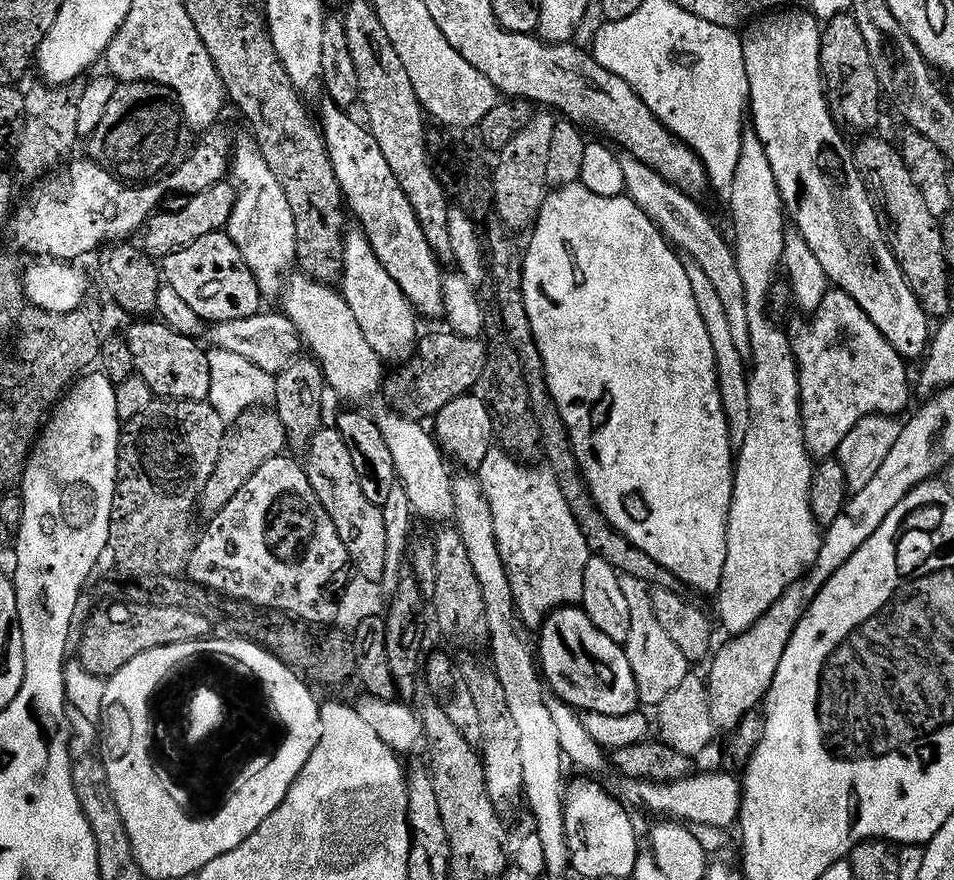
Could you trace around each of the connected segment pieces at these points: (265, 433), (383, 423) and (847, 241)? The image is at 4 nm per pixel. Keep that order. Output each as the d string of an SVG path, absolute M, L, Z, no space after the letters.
M259 406L242 413L225 431L218 466L214 466L214 474L200 495L199 515L211 522L218 514L222 514L222 510L226 510L226 506L230 506L230 502L238 495L238 490L242 490L242 486L246 486L246 482L250 482L250 478L254 478L254 474L266 466L266 462L285 455L288 447L288 435L276 411Z
M386 408L375 412L374 419L382 433L382 438L386 441L386 446L390 449L390 454L394 457L397 479L406 489L413 511L426 520L438 522L437 524L446 524L453 521L456 515L456 503L454 502L452 486L454 478L447 468L449 465L443 449L437 443L435 437L429 431L427 433L419 421L411 420Z
M791 6L773 10L743 29L742 54L750 82L750 124L752 120L751 127L766 150L770 170L774 170L787 219L796 223L793 224L795 231L806 238L806 246L810 246L818 262L822 262L822 270L826 270L829 281L862 306L866 318L878 326L882 338L886 338L886 342L890 342L905 361L919 361L927 353L930 343L930 318L922 310L894 258L882 227L882 217L876 211L856 165L852 163L853 149L850 144L848 148L847 142L840 137L841 129L828 109L824 77L820 74L821 31L821 21L811 11L804 9L803 12Z

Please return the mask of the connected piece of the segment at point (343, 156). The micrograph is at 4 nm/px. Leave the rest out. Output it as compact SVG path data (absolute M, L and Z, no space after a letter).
M329 98L322 99L320 116L318 112L318 127L324 136L326 150L330 154L330 166L334 166L334 178L338 178L338 186L344 195L344 202L349 213L356 215L359 231L364 233L370 242L378 262L382 262L382 270L398 282L402 294L412 303L412 309L417 317L436 320L445 315L443 302L443 282L445 273L440 272L442 261L434 254L430 242L426 242L426 234L414 214L414 206L410 206L410 198L402 194L402 186L398 186L398 178L390 171L390 165L382 155L378 146L378 138L368 128L367 123L351 120L348 112Z

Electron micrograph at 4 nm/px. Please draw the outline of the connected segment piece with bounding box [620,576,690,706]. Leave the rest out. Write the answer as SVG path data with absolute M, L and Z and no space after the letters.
M621 576L620 581L622 594L630 606L630 638L623 645L623 650L630 658L630 670L634 670L641 705L659 706L662 698L675 690L682 678L690 675L690 665L682 650L674 646L674 642L666 635L666 630L662 630L662 625L658 623L658 617L654 615L652 588L638 578L629 576Z

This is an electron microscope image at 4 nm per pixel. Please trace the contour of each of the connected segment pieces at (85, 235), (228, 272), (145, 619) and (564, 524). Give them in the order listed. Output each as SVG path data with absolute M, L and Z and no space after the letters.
M91 158L75 160L68 168L68 184L64 180L52 179L44 182L49 184L41 183L41 188L21 208L19 205L11 217L12 236L17 246L36 256L32 258L76 262L79 256L87 252L95 253L109 242L131 241L132 235L136 231L137 235L163 205L160 204L164 200L163 183L129 186L125 181L111 176Z
M227 231L206 234L206 238L198 238L198 242L163 257L162 276L200 320L209 325L261 315L258 282Z
M104 602L100 608L92 608L85 624L85 633L78 659L90 670L90 674L112 676L126 662L134 662L138 654L146 650L158 650L158 646L178 646L178 642L198 642L213 635L213 621L202 614L181 607L157 607Z
M493 446L490 454L486 454L486 462L482 462L482 466L478 469L478 479L482 490L486 494L486 498L490 502L490 510L494 514L494 534L498 542L498 550L502 554L502 562L506 566L506 574L510 578L510 586L512 593L516 599L516 610L519 619L525 625L536 624L543 625L550 613L555 612L557 608L567 608L576 606L584 599L584 575L586 574L586 566L590 559L590 553L586 546L586 538L582 538L582 530L578 530L578 522L574 522L574 514L570 514L570 506L566 506L566 498L562 498L562 490L558 490L558 482L556 475L546 466L540 468L527 468L527 463L521 462L517 457L508 455L503 448Z

